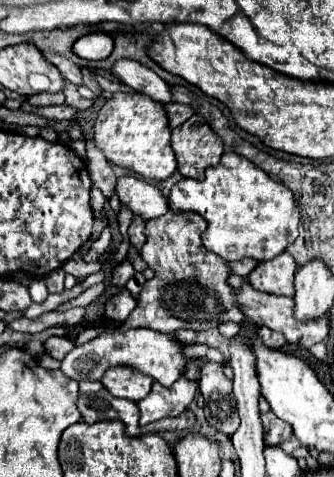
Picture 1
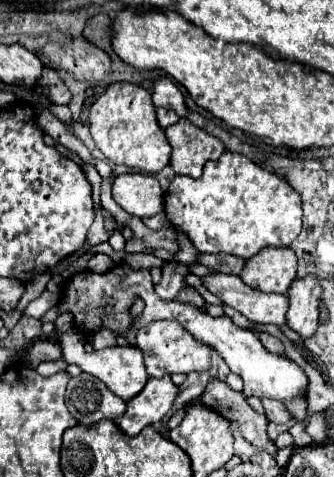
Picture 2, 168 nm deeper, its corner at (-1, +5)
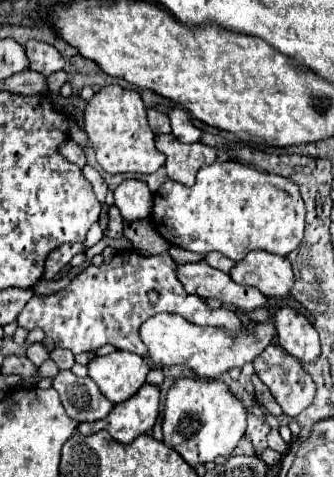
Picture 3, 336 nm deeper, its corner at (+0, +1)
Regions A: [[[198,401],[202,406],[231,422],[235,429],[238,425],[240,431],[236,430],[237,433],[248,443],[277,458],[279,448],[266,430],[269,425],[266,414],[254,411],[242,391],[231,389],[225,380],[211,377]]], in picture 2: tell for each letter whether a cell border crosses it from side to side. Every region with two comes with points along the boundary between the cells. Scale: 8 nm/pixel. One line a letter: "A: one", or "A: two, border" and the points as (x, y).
A: one

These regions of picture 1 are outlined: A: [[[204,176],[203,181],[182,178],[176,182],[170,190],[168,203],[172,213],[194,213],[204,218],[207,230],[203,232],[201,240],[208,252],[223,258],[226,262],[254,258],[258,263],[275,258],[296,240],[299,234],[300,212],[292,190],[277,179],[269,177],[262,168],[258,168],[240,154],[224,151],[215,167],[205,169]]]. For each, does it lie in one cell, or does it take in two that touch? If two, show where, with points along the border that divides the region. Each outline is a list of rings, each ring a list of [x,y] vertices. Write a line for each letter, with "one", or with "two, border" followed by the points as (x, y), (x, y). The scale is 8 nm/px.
A: one

